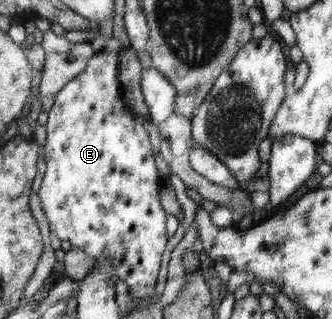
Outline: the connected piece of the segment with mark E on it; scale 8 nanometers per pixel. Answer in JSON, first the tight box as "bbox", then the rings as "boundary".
{"bbox":[38,51,166,301],"boundary":[[[104,51],[94,53],[94,56],[88,60],[84,70],[72,80],[68,82],[60,92],[55,95],[54,104],[48,112],[48,122],[44,131],[47,133],[45,156],[46,172],[38,191],[40,204],[50,226],[52,236],[56,236],[60,240],[68,240],[71,246],[83,250],[90,258],[101,258],[107,256],[114,266],[115,275],[127,284],[129,293],[146,301],[150,295],[154,293],[154,287],[158,282],[158,271],[160,270],[160,260],[162,260],[162,252],[166,250],[166,212],[162,210],[160,202],[160,174],[158,174],[158,164],[154,164],[154,156],[152,156],[153,146],[150,146],[150,138],[148,138],[148,126],[150,120],[146,116],[137,116],[132,114],[124,100],[122,100],[121,86],[119,84],[118,73],[118,51]]]}

